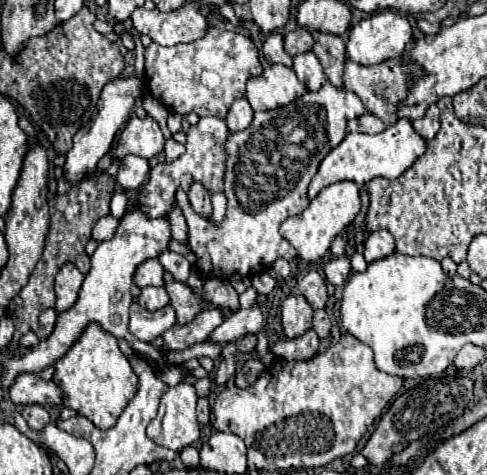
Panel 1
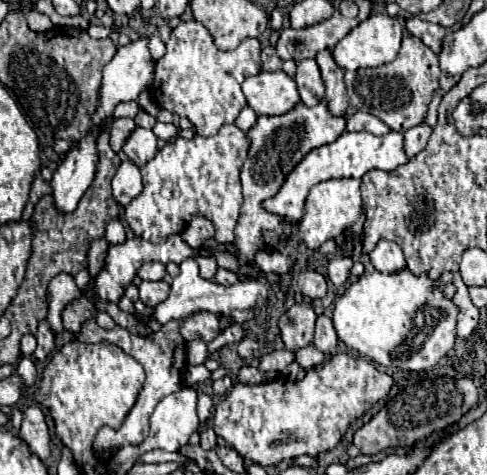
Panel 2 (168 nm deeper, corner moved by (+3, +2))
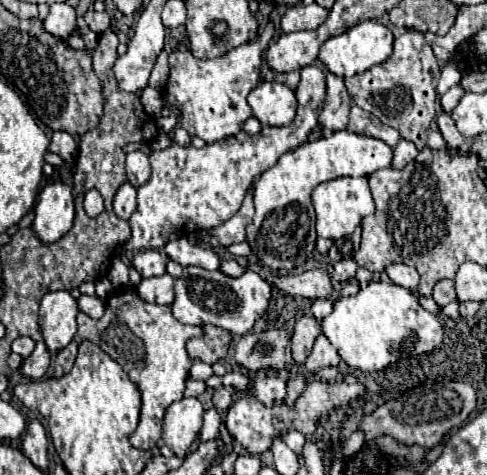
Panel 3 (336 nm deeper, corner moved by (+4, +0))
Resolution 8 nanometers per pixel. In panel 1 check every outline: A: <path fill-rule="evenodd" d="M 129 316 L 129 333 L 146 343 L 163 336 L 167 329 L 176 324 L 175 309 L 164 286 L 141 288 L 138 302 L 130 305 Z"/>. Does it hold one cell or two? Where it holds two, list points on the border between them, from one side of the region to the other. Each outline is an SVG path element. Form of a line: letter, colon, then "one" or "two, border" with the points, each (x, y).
A: two, border (137, 302), (149, 310), (156, 310), (165, 304), (169, 304)

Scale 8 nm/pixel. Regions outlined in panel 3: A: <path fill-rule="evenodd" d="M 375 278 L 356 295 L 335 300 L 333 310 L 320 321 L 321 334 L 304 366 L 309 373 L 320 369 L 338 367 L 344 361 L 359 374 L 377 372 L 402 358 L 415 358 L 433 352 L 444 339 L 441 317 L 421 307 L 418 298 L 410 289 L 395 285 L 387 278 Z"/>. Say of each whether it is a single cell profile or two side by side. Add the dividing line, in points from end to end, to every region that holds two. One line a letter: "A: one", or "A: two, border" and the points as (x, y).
A: two, border (321, 334), (326, 338), (341, 360)

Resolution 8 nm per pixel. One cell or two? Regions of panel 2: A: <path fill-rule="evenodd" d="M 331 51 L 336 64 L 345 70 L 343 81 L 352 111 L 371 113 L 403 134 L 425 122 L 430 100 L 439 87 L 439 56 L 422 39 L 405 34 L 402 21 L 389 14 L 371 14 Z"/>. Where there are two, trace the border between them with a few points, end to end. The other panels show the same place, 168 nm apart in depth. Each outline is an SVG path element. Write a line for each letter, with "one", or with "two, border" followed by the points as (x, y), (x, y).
A: two, border (405, 34), (401, 38), (397, 55), (392, 60), (377, 66), (345, 70)

